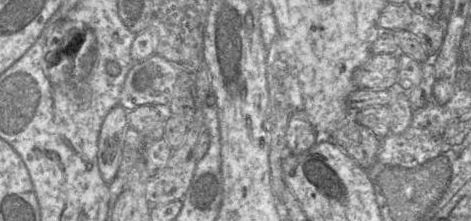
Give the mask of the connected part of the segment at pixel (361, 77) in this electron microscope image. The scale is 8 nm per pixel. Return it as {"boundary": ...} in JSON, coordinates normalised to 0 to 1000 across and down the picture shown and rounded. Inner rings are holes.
{"boundary":[[[792,244],[788,262],[749,330],[758,398],[824,403],[845,389],[845,249]]]}

